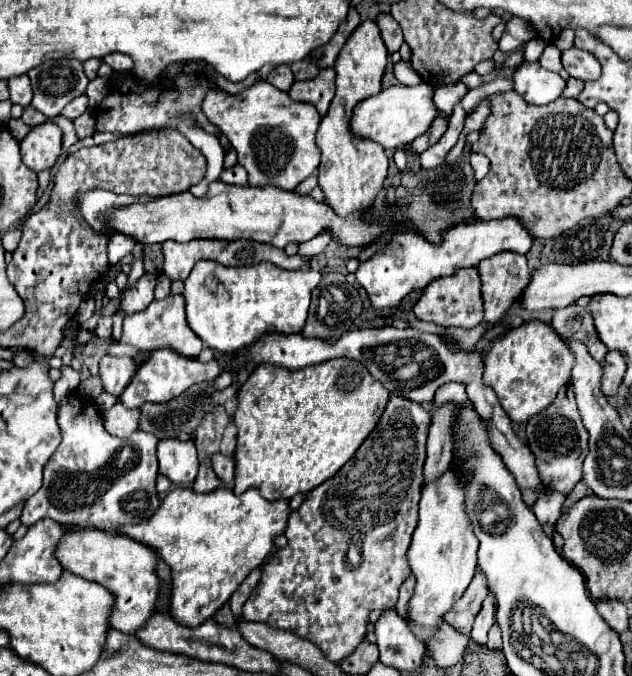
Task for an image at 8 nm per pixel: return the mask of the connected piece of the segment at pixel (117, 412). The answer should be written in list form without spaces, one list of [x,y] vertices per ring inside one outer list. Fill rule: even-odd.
[[[117,402],[113,408],[105,410],[101,414],[101,418],[103,418],[103,424],[109,430],[109,434],[117,436],[117,438],[131,436],[131,432],[135,432],[139,426],[139,410],[125,408],[121,402]]]

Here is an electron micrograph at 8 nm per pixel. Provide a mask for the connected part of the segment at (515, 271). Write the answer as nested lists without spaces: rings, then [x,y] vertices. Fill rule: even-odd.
[[[499,252],[483,260],[479,264],[479,270],[481,270],[481,280],[483,280],[483,310],[485,310],[481,324],[485,324],[485,330],[489,330],[515,304],[515,298],[523,294],[523,290],[527,288],[527,282],[531,282],[531,272],[527,266],[527,258],[515,252]]]

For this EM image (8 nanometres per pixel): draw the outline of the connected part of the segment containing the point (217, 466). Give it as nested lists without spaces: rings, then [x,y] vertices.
[[[221,452],[211,456],[211,468],[215,470],[215,474],[219,476],[221,482],[231,484],[235,478],[235,458],[233,456],[225,456]]]

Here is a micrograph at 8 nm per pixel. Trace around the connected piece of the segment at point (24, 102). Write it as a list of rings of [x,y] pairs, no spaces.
[[[21,74],[21,76],[15,76],[15,78],[9,78],[7,80],[9,84],[9,100],[13,104],[21,104],[23,108],[29,106],[31,98],[33,98],[33,92],[31,92],[31,86],[29,86],[29,78],[27,74]]]

